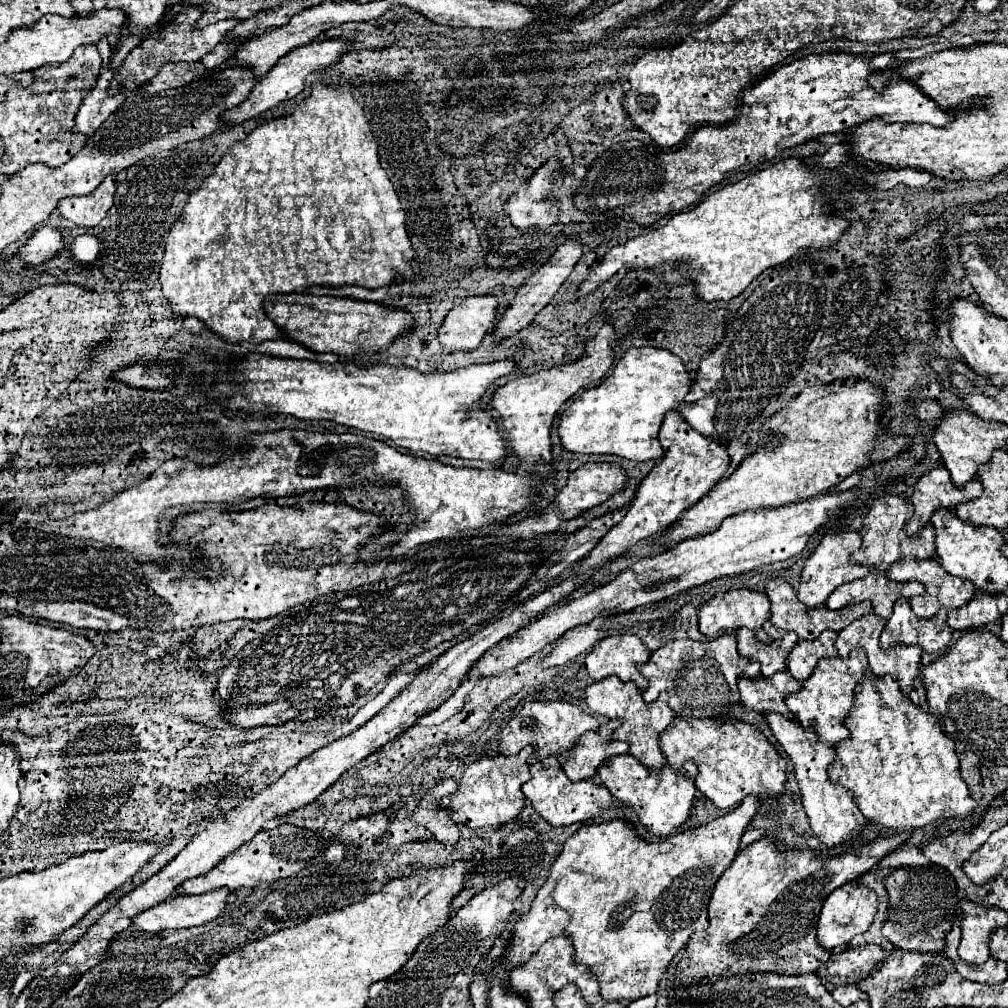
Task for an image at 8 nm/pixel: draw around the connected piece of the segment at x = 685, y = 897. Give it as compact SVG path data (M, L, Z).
M749 796L745 798L745 802L741 802L739 808L735 808L733 812L705 824L705 826L699 826L695 830L687 830L687 832L681 832L681 834L671 834L667 836L667 840L663 842L655 842L655 844L649 844L645 840L641 840L633 828L623 822L623 820L611 820L611 822L603 822L603 824L585 824L581 826L565 844L563 844L563 850L559 854L559 858L555 860L555 868L551 870L551 876L547 878L547 882L539 888L537 892L537 898L533 900L531 904L531 910L527 914L523 914L517 922L515 922L515 928L513 928L513 934L505 946L505 954L501 956L499 960L499 966L509 974L513 972L517 966L521 966L523 962L527 962L539 948L541 944L545 944L549 938L557 938L557 936L565 936L569 940L573 940L573 950L575 950L575 962L577 964L585 964L589 966L589 970L595 974L595 978L599 980L599 986L601 986L601 996L603 1000L607 1002L613 1002L613 1000L637 1000L641 996L649 996L649 994L655 994L659 990L659 978L661 974L665 972L665 968L671 964L671 954L675 956L689 940L689 936L695 932L695 930L701 930L705 926L709 926L707 922L707 904L709 904L709 898L711 898L711 892L713 892L713 886L715 882L719 880L719 876L725 872L725 868L733 862L735 854L737 854L737 848L739 848L739 840L741 840L741 834L745 830L745 826L749 824L749 820L753 818L753 814L757 812L759 808L759 800L755 796Z

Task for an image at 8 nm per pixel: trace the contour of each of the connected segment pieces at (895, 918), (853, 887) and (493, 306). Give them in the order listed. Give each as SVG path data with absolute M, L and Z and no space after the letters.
M903 866L893 870L885 878L889 892L889 910L883 924L883 936L903 950L937 952L945 944L945 936L951 930L951 920L957 906L957 886L951 874L939 866Z
M855 882L845 884L829 894L821 908L819 924L817 924L817 944L825 950L833 950L837 946L849 944L857 934L865 934L867 928L873 924L877 912L877 896L873 890L865 886L857 886Z
M471 296L461 300L439 328L445 352L475 350L481 338L493 330L499 300L495 296Z

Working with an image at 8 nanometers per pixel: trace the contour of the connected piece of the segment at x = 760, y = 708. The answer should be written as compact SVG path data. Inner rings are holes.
M787 670L773 674L773 678L759 678L759 680L741 678L739 682L741 702L747 708L755 712L779 712L789 720L793 720L795 716L789 712L785 696L791 692L799 692L801 688L803 684L797 682Z

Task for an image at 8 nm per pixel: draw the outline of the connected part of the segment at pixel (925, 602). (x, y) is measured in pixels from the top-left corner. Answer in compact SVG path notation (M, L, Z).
M905 558L905 560L899 562L899 566L893 566L893 570L889 570L887 576L889 576L889 580L895 580L895 582L921 582L925 586L925 594L913 598L909 602L917 618L933 618L943 608L949 608L949 610L961 608L967 602L971 602L975 592L977 592L973 582L961 582L959 578L953 578L951 574L945 574L945 570L941 570L941 564L937 560L917 562L913 558Z

